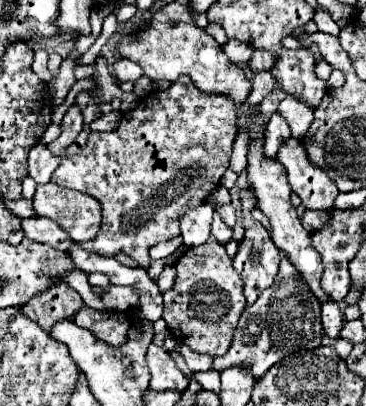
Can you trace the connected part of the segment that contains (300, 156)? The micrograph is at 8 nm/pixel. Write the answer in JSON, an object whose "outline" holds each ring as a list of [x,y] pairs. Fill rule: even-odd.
{"outline":[[[290,138],[284,144],[284,148],[278,150],[278,160],[288,170],[288,180],[292,184],[292,190],[302,198],[302,204],[306,208],[312,210],[332,208],[334,198],[338,194],[336,184],[326,174],[322,174],[320,168],[310,164],[300,140]]]}

